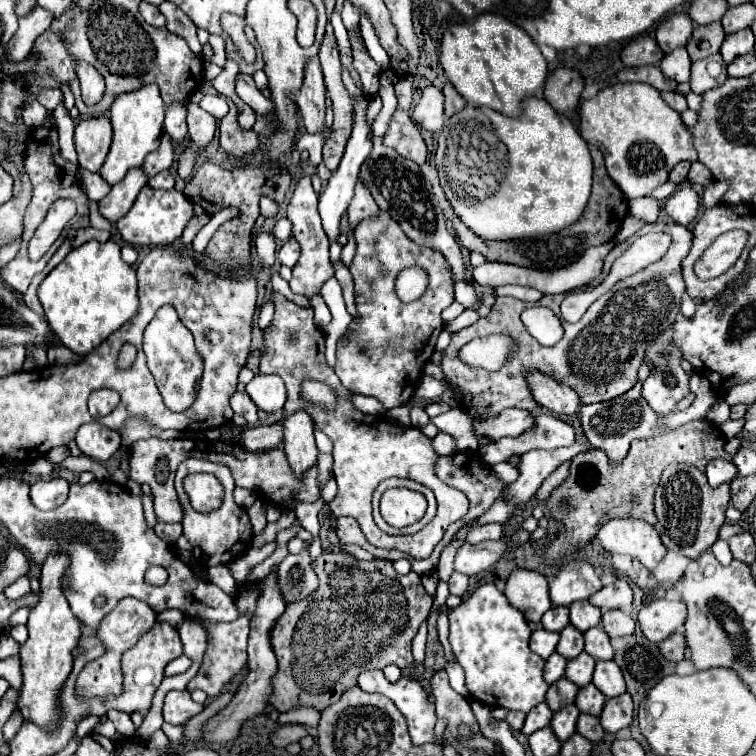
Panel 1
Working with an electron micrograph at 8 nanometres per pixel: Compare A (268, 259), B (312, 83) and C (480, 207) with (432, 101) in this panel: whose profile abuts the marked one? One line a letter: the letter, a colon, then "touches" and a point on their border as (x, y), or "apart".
A: apart
B: apart
C: touches (441, 127)

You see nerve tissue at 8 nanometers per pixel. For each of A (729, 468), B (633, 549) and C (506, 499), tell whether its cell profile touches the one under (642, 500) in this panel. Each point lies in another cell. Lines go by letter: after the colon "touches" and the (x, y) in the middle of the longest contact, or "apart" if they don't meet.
A: touches (716, 458)
B: touches (625, 516)
C: touches (581, 453)

